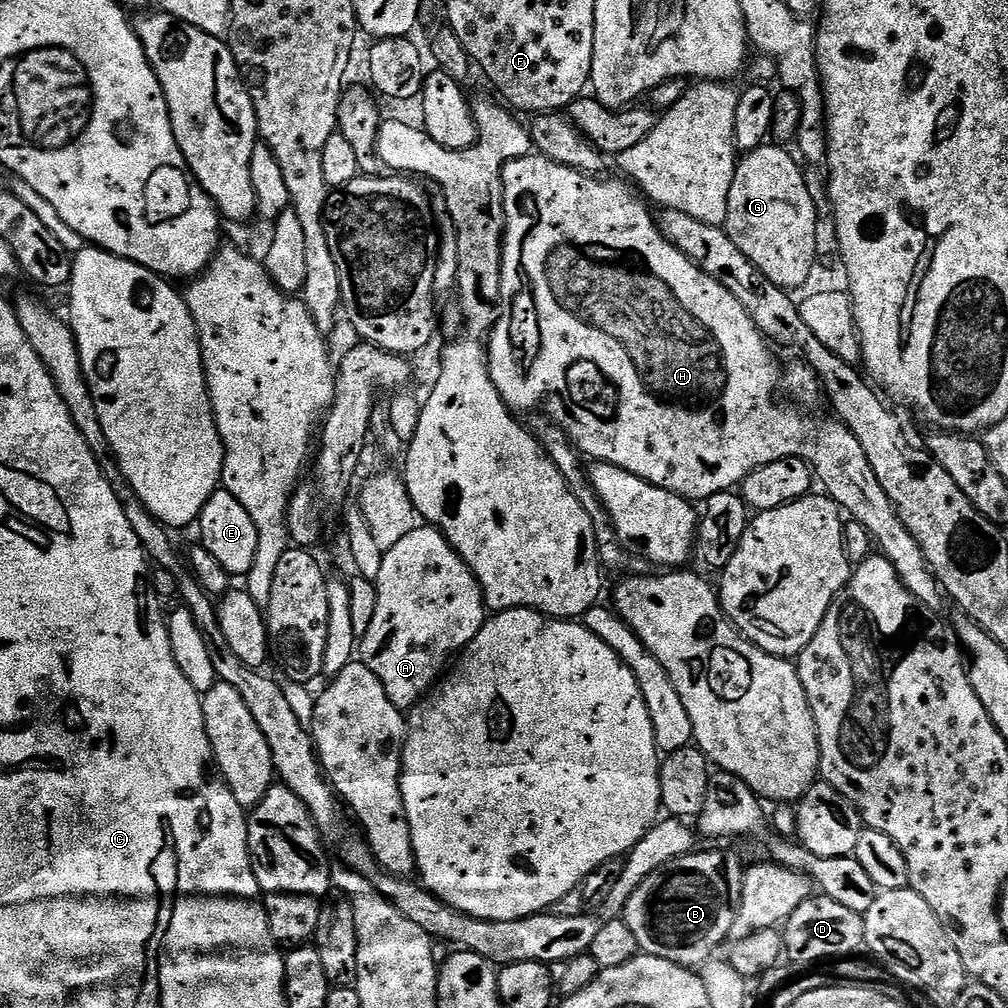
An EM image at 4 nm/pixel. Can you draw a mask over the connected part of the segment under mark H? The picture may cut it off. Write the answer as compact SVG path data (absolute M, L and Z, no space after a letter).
M539 154L509 160L504 165L504 259L509 265L512 263L514 271L524 272L524 280L513 286L512 297L509 300L507 297L506 300L506 308L508 304L509 310L512 311L512 329L497 327L486 344L488 372L492 375L494 386L505 404L516 414L541 408L576 443L577 450L589 456L589 461L618 466L654 486L683 496L689 502L705 502L719 492L731 492L754 470L770 466L770 462L796 456L799 460L807 462L819 487L820 484L824 487L821 489L832 497L833 502L839 504L851 519L866 526L879 555L885 556L894 566L906 590L910 590L910 594L914 594L914 598L918 598L925 608L936 610L940 604L940 596L942 600L942 589L918 542L914 542L910 530L906 530L902 518L893 508L886 490L882 490L878 478L874 478L874 470L870 470L870 462L866 459L858 438L854 438L848 427L835 419L815 420L814 417L807 416L804 413L807 411L795 403L779 404L776 401L776 387L779 389L782 384L782 368L776 365L771 352L773 349L764 333L759 332L754 326L750 314L742 310L742 302L738 302L738 298L734 298L734 294L730 294L730 290L726 290L722 282L714 282L710 274L706 274L697 264L690 262L690 258L686 258L682 250L678 250L676 245L660 233L657 217L648 213L649 205L635 192L636 197L623 179L600 179L604 178L581 172L579 168L562 166Z

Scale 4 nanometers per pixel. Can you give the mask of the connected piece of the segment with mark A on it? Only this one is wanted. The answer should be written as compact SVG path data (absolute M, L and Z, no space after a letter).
M417 526L410 534L406 534L406 538L402 538L402 542L398 542L398 546L387 549L374 583L377 590L377 606L374 608L369 629L359 641L358 656L375 674L378 682L382 682L386 698L390 698L396 708L411 710L437 683L438 677L445 671L444 663L463 652L464 647L484 625L484 595L479 582L476 581L476 575L453 550L444 533L431 526Z

